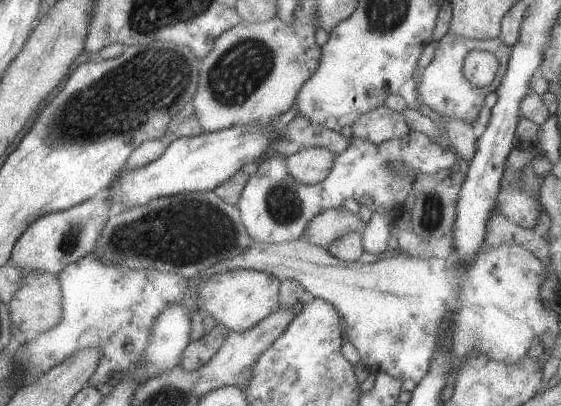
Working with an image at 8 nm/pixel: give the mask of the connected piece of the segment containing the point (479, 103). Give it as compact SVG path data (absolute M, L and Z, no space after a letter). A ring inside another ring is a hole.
M446 34L442 40L439 40L437 50L433 60L427 65L421 76L421 84L419 85L419 92L421 101L428 106L431 110L436 111L441 117L448 117L448 119L460 119L473 123L480 117L482 108L485 106L486 97L490 93L494 93L504 73L508 69L509 55L513 51L513 45L504 45L500 41L500 37L481 40L481 39L468 39L462 35ZM470 51L490 51L494 53L498 59L498 71L495 73L494 81L486 87L474 87L466 76L464 75L464 63Z

